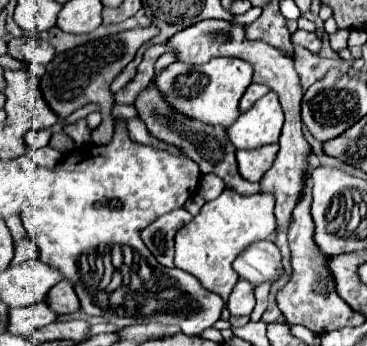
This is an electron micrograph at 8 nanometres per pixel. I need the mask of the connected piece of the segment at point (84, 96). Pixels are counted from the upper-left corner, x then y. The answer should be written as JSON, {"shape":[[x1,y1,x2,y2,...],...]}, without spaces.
{"shape":[[155,25,151,27,137,27,131,31,123,31,117,35,109,35,97,41,91,41,87,45,69,49,65,53,59,53,53,57,53,61,47,65,47,73,41,77,41,91,49,107,63,119,65,115,77,111,79,107,87,103,97,103,101,111,101,125,91,131,91,141,95,145,103,145,112,139,114,122,111,117,111,109,115,105,115,93,109,89,113,79,125,69,125,65,135,57,137,49,147,43,151,37,155,37,159,31]]}

